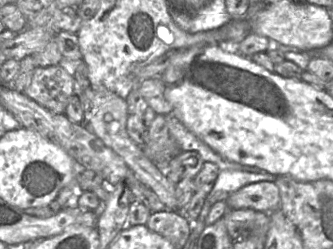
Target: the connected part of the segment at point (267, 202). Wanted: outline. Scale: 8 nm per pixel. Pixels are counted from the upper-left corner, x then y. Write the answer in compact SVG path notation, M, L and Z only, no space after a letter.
M262 181L245 185L225 200L229 210L250 208L271 213L280 208L280 193L275 182Z

